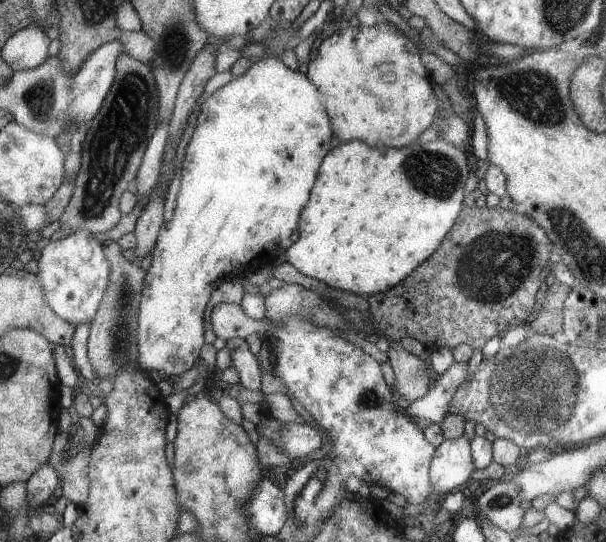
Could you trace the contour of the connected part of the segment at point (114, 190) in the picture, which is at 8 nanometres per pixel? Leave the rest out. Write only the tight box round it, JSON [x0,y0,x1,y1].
[58,52,159,234]

